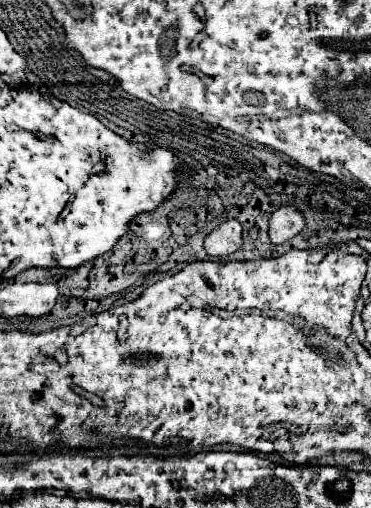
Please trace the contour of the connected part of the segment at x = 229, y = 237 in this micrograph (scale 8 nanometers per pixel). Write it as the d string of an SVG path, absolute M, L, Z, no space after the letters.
M224 219L204 241L204 249L212 257L226 257L242 247L242 231L236 219Z

